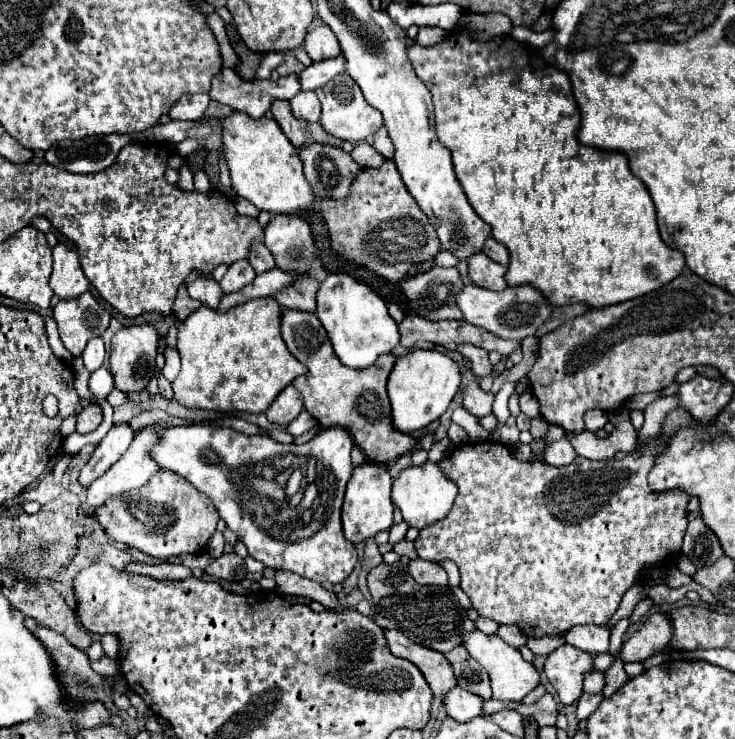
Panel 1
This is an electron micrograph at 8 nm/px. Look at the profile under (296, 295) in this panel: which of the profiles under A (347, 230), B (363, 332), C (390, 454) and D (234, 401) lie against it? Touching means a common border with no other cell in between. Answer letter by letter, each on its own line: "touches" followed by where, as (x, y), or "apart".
A: apart
B: touches (315, 298)
C: touches (298, 309)
D: touches (277, 302)

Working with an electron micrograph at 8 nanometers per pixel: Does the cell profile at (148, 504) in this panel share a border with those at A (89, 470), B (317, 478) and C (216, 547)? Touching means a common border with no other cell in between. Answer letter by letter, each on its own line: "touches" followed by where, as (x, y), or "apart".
A: apart
B: touches (194, 487)
C: touches (208, 541)

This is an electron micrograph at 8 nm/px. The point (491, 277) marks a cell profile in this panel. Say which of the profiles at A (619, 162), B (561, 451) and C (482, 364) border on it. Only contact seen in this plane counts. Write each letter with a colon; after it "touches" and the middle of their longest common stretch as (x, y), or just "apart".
A: touches (504, 276)
B: apart
C: apart

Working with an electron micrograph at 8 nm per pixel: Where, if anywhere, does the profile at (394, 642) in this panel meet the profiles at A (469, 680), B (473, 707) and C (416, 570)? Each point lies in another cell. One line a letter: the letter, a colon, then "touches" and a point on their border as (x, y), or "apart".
A: touches (452, 668)
B: touches (448, 690)
C: apart

